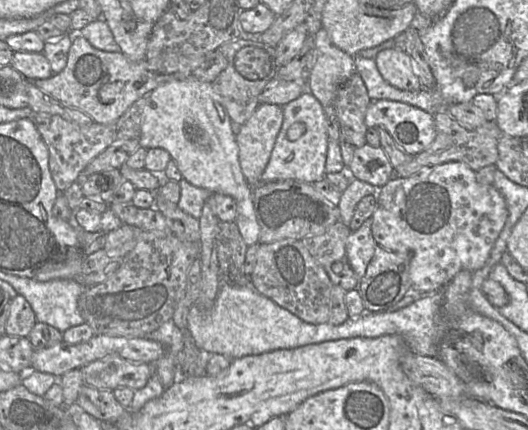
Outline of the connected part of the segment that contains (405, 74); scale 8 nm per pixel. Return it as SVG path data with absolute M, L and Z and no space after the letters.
M384 49L374 60L383 79L393 87L405 91L421 89L420 80L413 70L412 60L403 50Z

